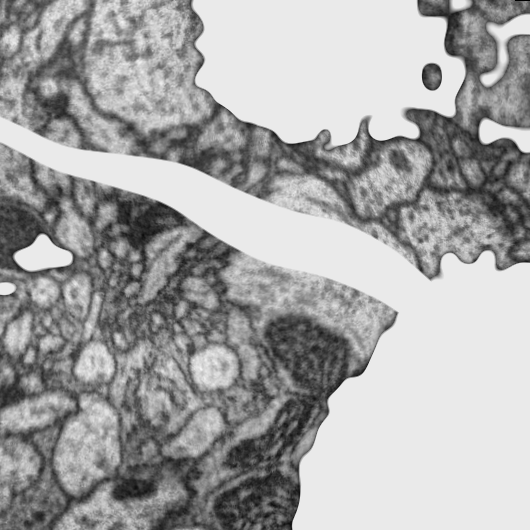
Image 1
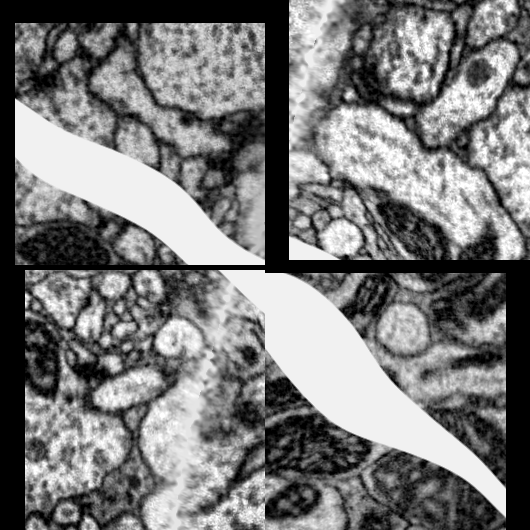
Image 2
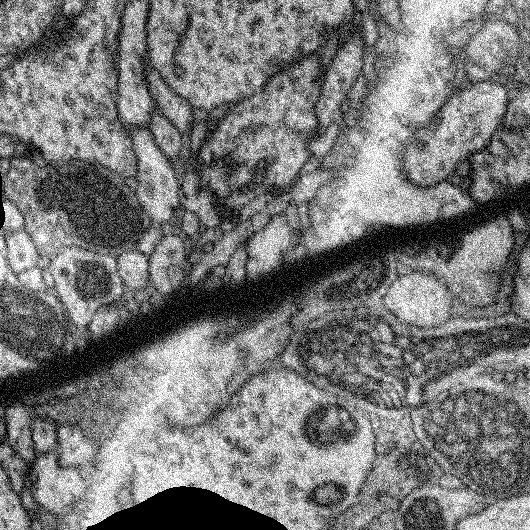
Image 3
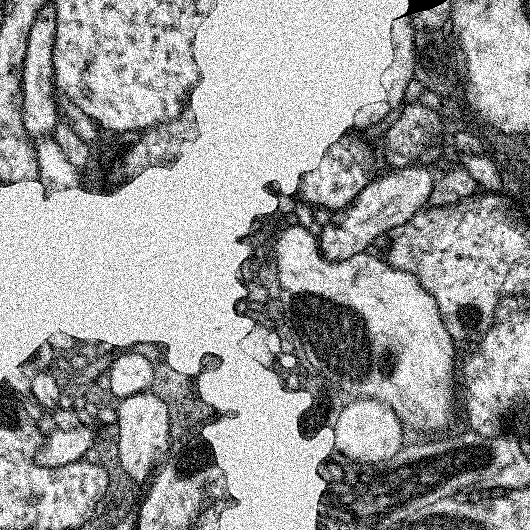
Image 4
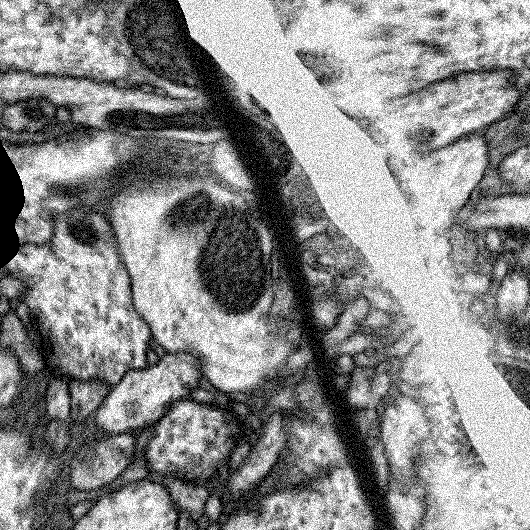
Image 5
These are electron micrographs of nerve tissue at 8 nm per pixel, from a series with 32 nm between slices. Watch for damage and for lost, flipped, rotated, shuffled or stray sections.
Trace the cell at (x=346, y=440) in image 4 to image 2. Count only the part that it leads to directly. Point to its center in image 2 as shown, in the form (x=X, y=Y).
(x=405, y=329)

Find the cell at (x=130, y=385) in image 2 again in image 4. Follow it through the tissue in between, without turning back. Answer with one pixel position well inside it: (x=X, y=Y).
(x=63, y=447)

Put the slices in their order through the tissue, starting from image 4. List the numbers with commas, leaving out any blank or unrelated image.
4, 3, 5, 1, 2

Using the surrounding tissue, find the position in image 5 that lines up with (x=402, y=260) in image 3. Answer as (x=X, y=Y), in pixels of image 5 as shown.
(x=247, y=204)

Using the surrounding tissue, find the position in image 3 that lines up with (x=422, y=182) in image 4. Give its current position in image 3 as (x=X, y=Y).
(x=496, y=100)

